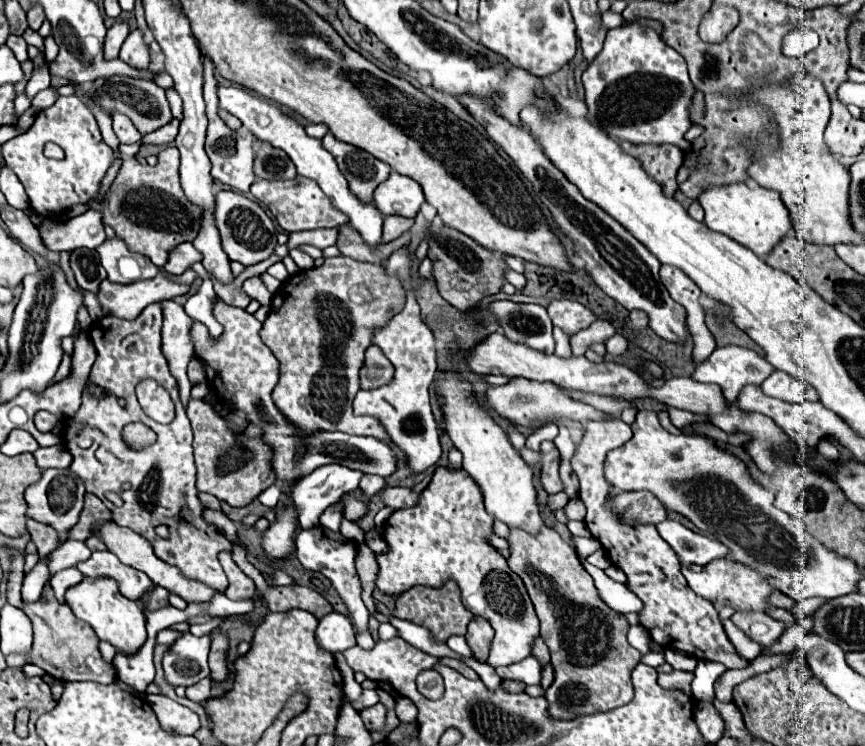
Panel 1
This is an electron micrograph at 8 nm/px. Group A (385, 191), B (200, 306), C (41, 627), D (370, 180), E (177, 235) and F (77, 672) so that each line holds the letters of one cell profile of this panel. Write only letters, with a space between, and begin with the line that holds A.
A
B
C F
D
E

